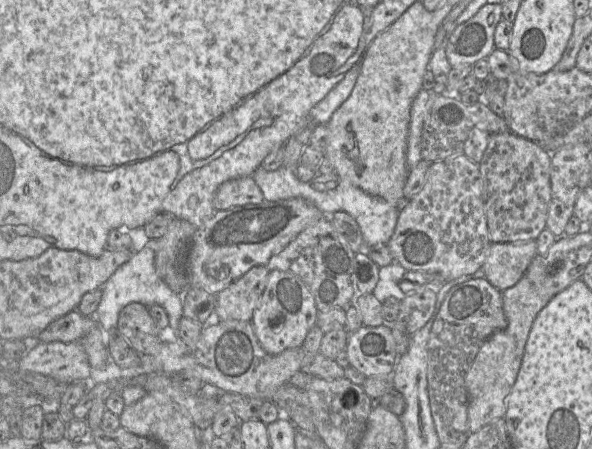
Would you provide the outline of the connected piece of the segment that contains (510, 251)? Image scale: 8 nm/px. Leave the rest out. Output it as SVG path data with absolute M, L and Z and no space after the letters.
M536 240L492 243L482 269L501 292L516 285L537 254Z

